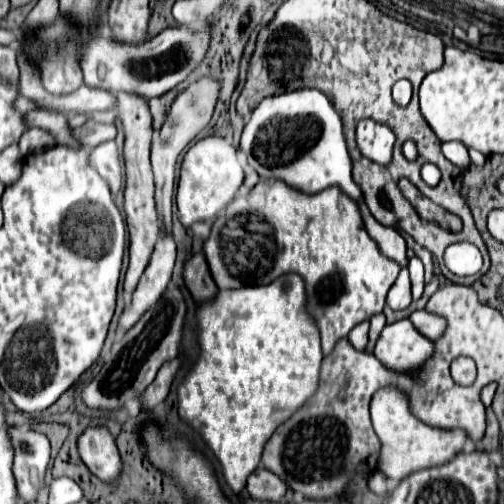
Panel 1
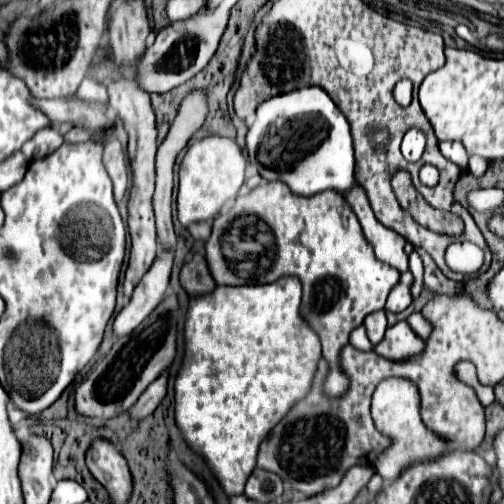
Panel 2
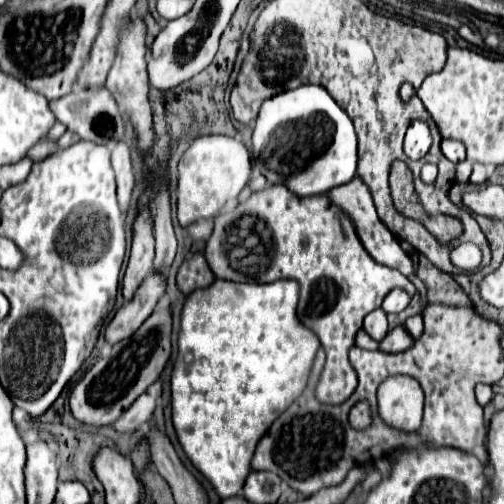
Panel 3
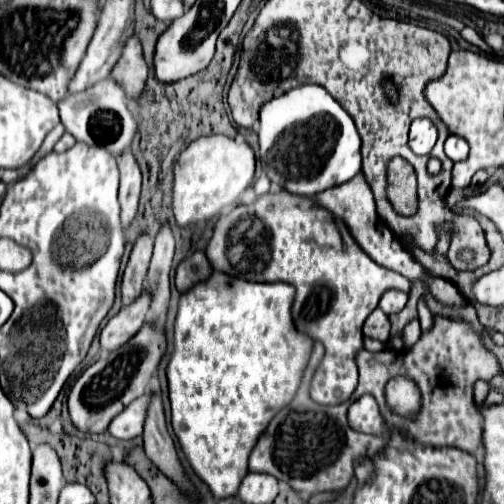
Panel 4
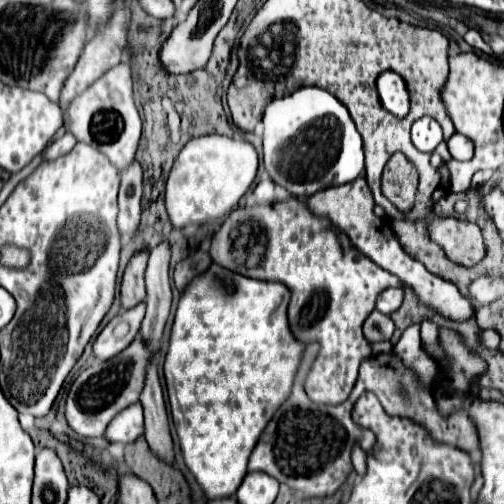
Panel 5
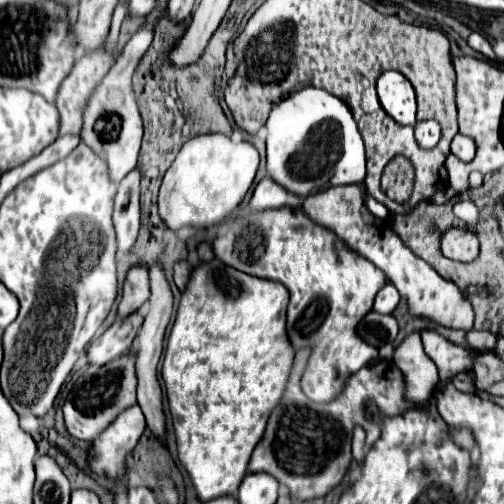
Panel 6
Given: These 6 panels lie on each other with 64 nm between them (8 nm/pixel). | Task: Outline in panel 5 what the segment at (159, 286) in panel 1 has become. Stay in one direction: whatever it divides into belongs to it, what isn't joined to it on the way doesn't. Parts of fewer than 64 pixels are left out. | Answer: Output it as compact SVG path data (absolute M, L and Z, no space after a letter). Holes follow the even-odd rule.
M140 302L138 306L114 316L94 342L94 356L98 360L108 360L108 358L116 356L118 352L122 352L134 340L138 328L142 324L144 310L146 310L146 304Z

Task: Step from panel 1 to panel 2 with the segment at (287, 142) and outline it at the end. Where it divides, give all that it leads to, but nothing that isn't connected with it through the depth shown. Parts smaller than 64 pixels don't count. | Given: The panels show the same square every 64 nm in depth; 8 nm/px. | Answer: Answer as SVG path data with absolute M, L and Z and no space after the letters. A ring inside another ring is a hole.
M316 86L264 100L256 110L256 120L248 128L246 152L262 178L280 180L298 196L314 196L324 190L348 192L348 188L356 186L348 120L338 112L332 98Z

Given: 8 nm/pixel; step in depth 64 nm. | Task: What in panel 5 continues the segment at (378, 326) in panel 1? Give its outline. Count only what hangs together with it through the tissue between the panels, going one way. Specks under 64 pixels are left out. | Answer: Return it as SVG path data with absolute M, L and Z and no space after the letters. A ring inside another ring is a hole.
M374 310L366 322L364 322L364 336L368 342L382 342L382 340L390 340L394 332L394 322L390 320L390 316Z

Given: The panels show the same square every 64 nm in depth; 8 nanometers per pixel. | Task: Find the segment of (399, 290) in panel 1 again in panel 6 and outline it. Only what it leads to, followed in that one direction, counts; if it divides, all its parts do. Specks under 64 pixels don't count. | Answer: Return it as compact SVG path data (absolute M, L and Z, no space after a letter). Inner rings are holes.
M388 284L378 292L378 296L374 300L374 310L380 314L392 314L394 308L398 306L398 302L400 302L400 294L398 294L396 286Z

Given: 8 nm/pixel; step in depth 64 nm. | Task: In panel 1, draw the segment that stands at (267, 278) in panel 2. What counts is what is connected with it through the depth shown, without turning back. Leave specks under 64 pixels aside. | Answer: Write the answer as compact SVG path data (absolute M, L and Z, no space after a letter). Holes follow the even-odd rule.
M260 180L260 182L250 190L250 194L236 198L236 200L224 210L224 214L220 214L220 216L216 218L216 222L212 224L210 238L204 242L204 254L206 254L208 266L210 266L212 278L216 280L216 284L218 284L220 290L226 290L226 288L244 288L244 286L262 286L262 284L270 284L272 278L274 278L274 276L280 276L280 274L288 274L288 272L300 274L300 276L306 280L308 312L316 318L316 324L318 324L318 328L320 328L320 334L322 334L322 352L324 352L324 354L330 354L332 348L334 348L334 344L336 344L336 340L348 336L348 332L350 332L356 324L368 320L368 318L374 316L376 312L382 312L382 308L384 308L384 304L386 304L386 294L388 294L390 286L394 284L394 280L398 278L398 272L400 272L400 264L394 264L394 260L388 260L388 258L380 252L378 244L368 236L368 232L366 232L366 228L364 228L364 220L362 220L362 216L360 216L360 208L358 208L358 204L356 204L352 198L348 198L346 192L342 192L340 188L326 188L326 190L318 192L318 194L304 194L304 192L300 192L300 190L296 190L296 188L288 186L288 184L284 184L282 180ZM332 308L334 308L334 316L336 316L334 320L328 318L328 312L330 312ZM328 342L330 342L330 344L328 344Z

